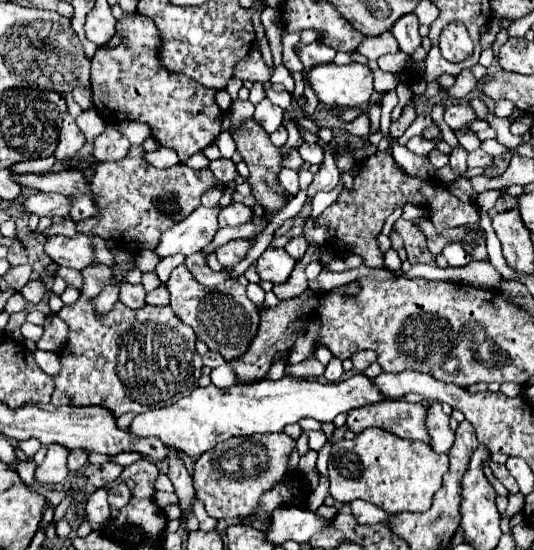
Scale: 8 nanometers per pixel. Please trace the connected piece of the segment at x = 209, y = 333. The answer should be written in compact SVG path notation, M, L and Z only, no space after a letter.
M182 263L170 273L166 289L170 291L170 307L174 309L178 319L190 325L196 337L206 343L210 351L220 353L226 363L232 363L248 351L252 339L258 333L260 309L248 299L246 289L236 279L228 279L226 283L216 287L204 287Z

